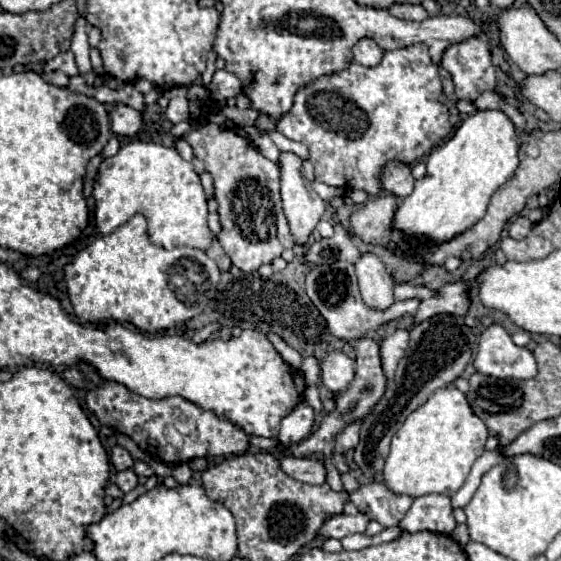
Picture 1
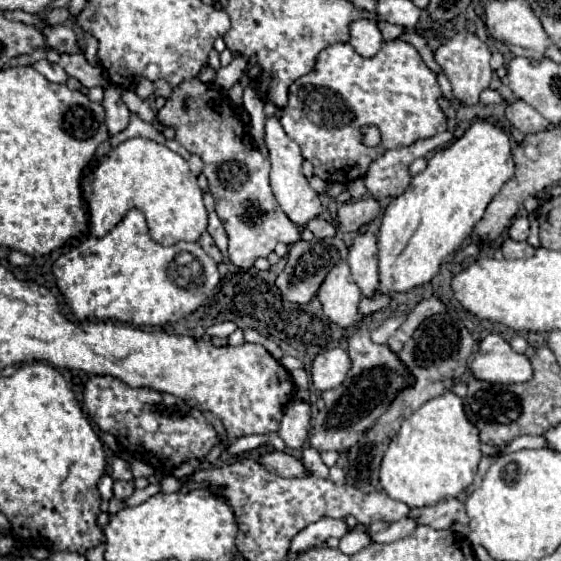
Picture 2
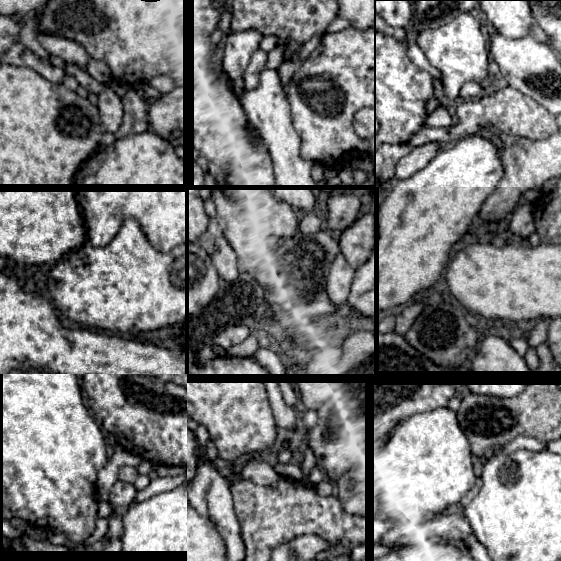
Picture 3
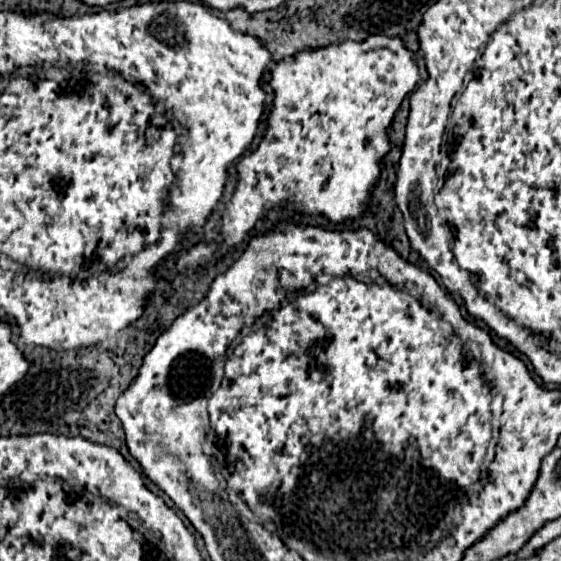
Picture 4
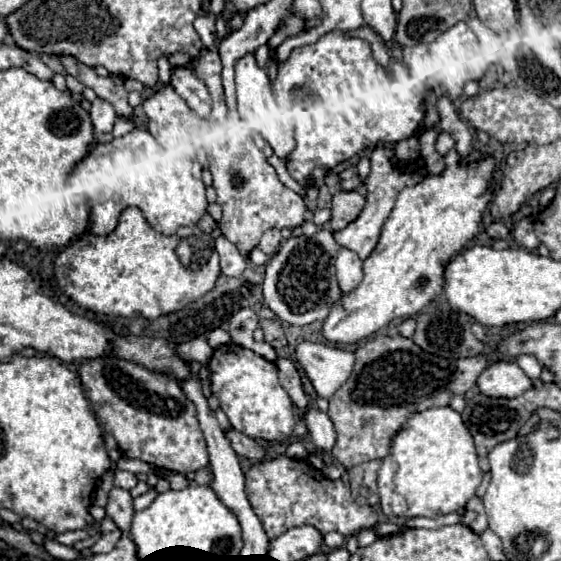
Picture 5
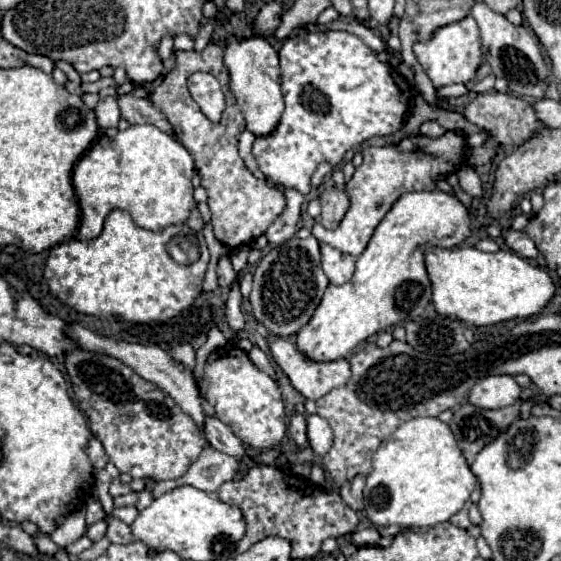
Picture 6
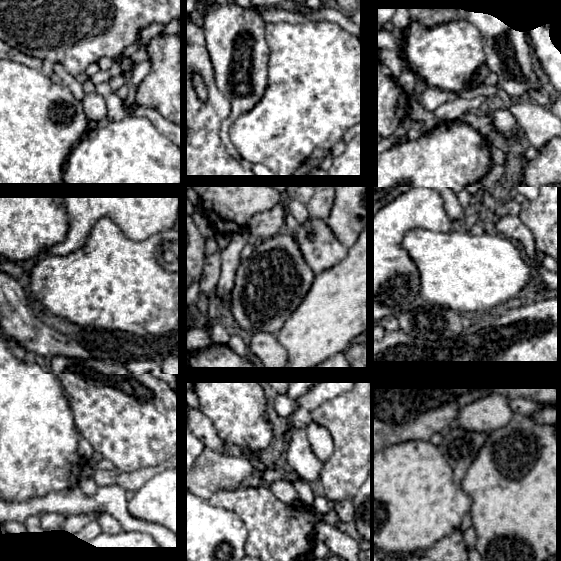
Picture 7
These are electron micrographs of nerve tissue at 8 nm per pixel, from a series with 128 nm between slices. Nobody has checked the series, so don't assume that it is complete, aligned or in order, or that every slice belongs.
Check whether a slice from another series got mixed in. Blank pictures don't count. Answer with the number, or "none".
4

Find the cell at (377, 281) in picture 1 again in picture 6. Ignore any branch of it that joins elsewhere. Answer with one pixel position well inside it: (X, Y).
(388, 173)

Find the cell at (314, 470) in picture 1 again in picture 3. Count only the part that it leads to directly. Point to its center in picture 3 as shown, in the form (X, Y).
(262, 474)

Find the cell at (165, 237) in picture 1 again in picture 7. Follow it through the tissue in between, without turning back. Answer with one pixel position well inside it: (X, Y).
(129, 163)

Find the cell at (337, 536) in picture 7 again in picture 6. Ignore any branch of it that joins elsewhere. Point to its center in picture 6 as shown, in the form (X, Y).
(362, 538)

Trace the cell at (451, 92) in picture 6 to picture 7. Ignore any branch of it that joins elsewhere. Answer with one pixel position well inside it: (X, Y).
(431, 99)

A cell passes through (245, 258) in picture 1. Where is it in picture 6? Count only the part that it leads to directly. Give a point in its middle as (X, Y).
(242, 208)

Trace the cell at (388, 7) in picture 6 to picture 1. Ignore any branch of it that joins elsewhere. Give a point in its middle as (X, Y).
(409, 12)

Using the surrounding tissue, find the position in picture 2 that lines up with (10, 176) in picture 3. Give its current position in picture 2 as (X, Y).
(12, 175)

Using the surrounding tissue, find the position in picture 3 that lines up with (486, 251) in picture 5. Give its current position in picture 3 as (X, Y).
(480, 245)

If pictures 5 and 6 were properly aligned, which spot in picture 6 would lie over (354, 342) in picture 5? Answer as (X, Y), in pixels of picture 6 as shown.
(346, 345)

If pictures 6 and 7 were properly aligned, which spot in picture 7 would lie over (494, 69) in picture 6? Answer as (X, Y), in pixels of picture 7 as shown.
(498, 77)

